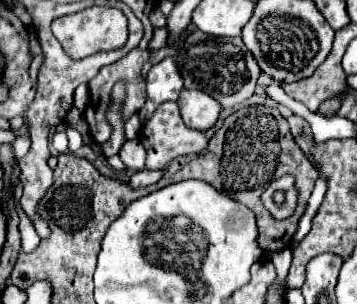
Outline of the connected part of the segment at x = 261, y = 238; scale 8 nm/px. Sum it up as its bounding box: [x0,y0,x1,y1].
[153,106,319,252]

